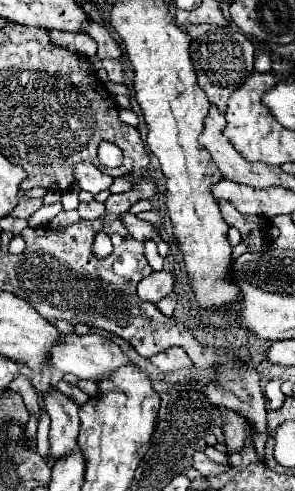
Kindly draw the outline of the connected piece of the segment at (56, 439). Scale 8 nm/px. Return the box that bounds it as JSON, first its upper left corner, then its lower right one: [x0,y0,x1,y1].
[44,386,80,458]

